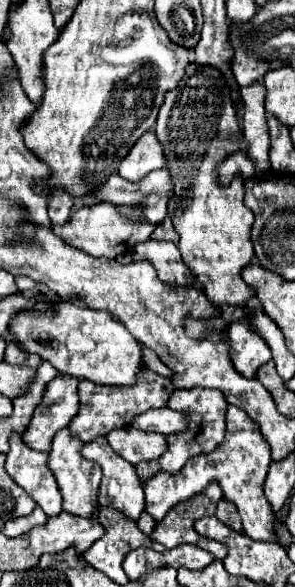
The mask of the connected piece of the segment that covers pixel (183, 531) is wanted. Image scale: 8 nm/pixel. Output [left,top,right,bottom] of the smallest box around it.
[151,481,227,559]

